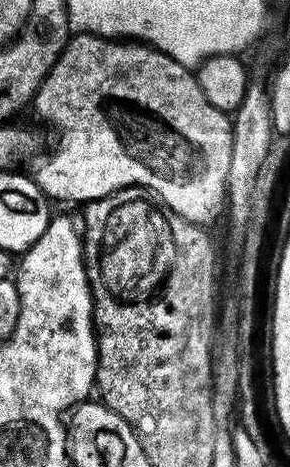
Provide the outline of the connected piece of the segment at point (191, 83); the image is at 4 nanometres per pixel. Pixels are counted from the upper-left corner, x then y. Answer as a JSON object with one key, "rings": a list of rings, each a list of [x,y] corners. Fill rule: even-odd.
{"rings":[[[78,33],[71,38],[63,49],[61,57],[56,61],[56,65],[50,70],[50,76],[40,85],[40,89],[34,94],[32,107],[38,110],[40,118],[50,121],[51,125],[58,130],[58,144],[54,147],[54,152],[32,171],[32,178],[37,183],[38,188],[46,194],[47,199],[62,203],[79,203],[85,205],[92,199],[103,199],[120,189],[129,187],[147,187],[154,194],[161,197],[163,203],[167,203],[180,217],[184,217],[189,223],[205,225],[210,223],[218,214],[223,214],[224,204],[227,202],[226,182],[230,172],[230,156],[233,135],[233,122],[223,111],[212,106],[208,99],[204,97],[203,90],[200,89],[197,76],[185,65],[168,57],[163,51],[156,50],[141,41],[123,41],[121,39],[111,39],[105,35],[87,35]],[[178,134],[182,135],[183,155],[178,159]]]}

